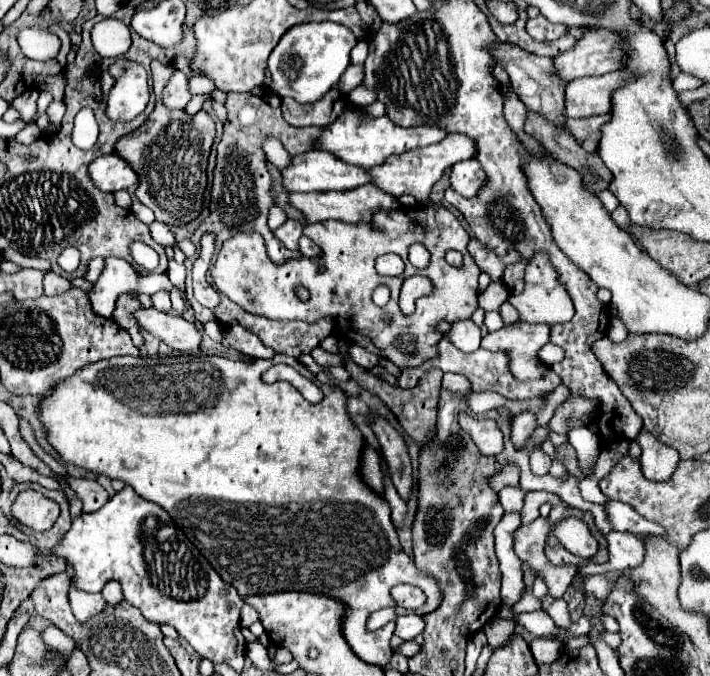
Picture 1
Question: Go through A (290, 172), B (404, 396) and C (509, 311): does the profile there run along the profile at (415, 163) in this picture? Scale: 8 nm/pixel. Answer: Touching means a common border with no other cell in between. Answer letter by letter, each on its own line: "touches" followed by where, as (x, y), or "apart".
A: touches (367, 175)
B: apart
C: apart

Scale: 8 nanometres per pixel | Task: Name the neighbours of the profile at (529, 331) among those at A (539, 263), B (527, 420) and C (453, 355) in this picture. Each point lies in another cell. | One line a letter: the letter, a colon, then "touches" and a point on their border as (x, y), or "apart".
A: touches (534, 323)
B: apart
C: touches (510, 364)

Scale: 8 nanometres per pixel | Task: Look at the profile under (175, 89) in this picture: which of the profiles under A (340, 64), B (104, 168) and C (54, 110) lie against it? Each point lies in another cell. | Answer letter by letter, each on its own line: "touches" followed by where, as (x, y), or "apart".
A: apart
B: apart
C: apart

